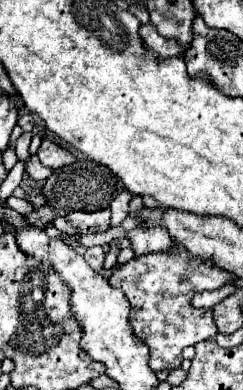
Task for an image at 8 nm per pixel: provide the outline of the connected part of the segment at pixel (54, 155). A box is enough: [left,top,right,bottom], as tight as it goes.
[38,138,76,170]

